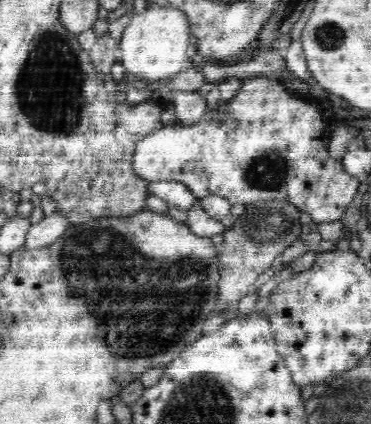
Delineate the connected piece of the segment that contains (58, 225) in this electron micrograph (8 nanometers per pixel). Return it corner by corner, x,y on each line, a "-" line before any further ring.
54,212
45,216
38,224
33,224
27,232
24,247
26,249
42,248
53,243
70,226
63,212

